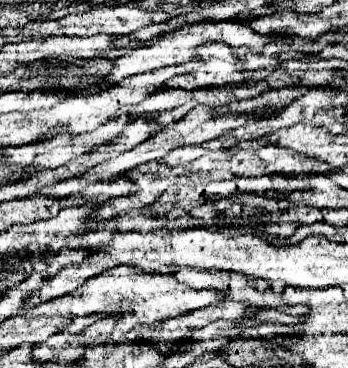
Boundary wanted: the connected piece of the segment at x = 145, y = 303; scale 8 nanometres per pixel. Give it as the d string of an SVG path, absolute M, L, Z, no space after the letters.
M117 266L89 278L81 288L77 288L71 294L53 298L45 304L27 310L27 334L43 336L45 340L61 332L75 316L91 316L91 314L119 317L117 326L122 330L121 333L127 333L141 324L153 324L159 320L175 318L179 314L205 308L209 304L219 302L221 298L223 292L219 290L195 290L187 284L177 282L171 268L163 272L145 272L131 266Z

